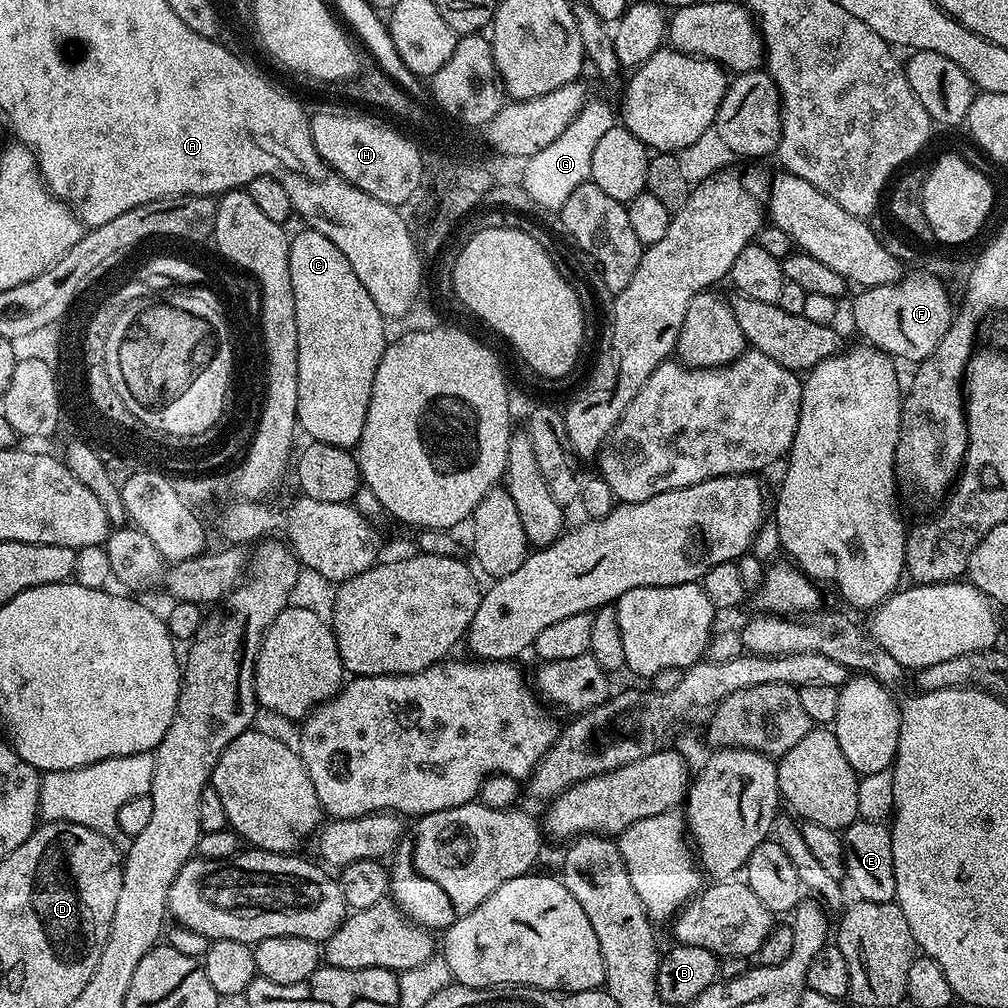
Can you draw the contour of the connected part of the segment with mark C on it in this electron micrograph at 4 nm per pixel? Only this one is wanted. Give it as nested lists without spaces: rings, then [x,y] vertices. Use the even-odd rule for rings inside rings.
[[[305,227],[304,232],[297,236],[293,235],[288,242],[288,253],[290,254],[290,286],[294,286],[294,314],[298,314],[298,410],[296,419],[299,427],[317,444],[329,444],[349,450],[355,449],[362,438],[362,426],[366,426],[366,414],[370,406],[372,397],[372,387],[374,386],[374,374],[378,370],[378,362],[382,362],[382,354],[386,347],[384,340],[384,324],[386,317],[374,306],[374,298],[366,294],[366,286],[358,282],[358,274],[354,274],[354,269],[350,267],[350,262],[346,262],[346,254],[326,238],[326,234],[318,234],[313,228]]]

